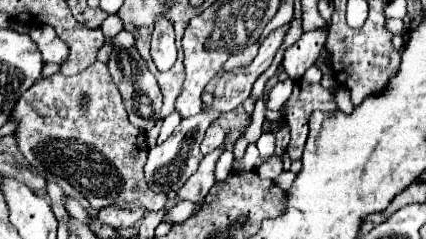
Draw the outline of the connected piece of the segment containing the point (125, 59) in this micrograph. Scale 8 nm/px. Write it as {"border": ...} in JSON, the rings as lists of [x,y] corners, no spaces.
{"border":[[[114,44],[114,50],[112,50],[110,60],[108,60],[108,70],[110,70],[110,76],[112,76],[114,84],[116,84],[116,88],[122,94],[122,102],[126,106],[130,122],[134,126],[138,126],[140,130],[148,132],[160,120],[162,94],[160,94],[160,88],[156,84],[156,78],[148,70],[146,62],[142,60],[142,56],[138,54],[138,50],[134,46],[132,48],[122,48],[122,46]]]}

